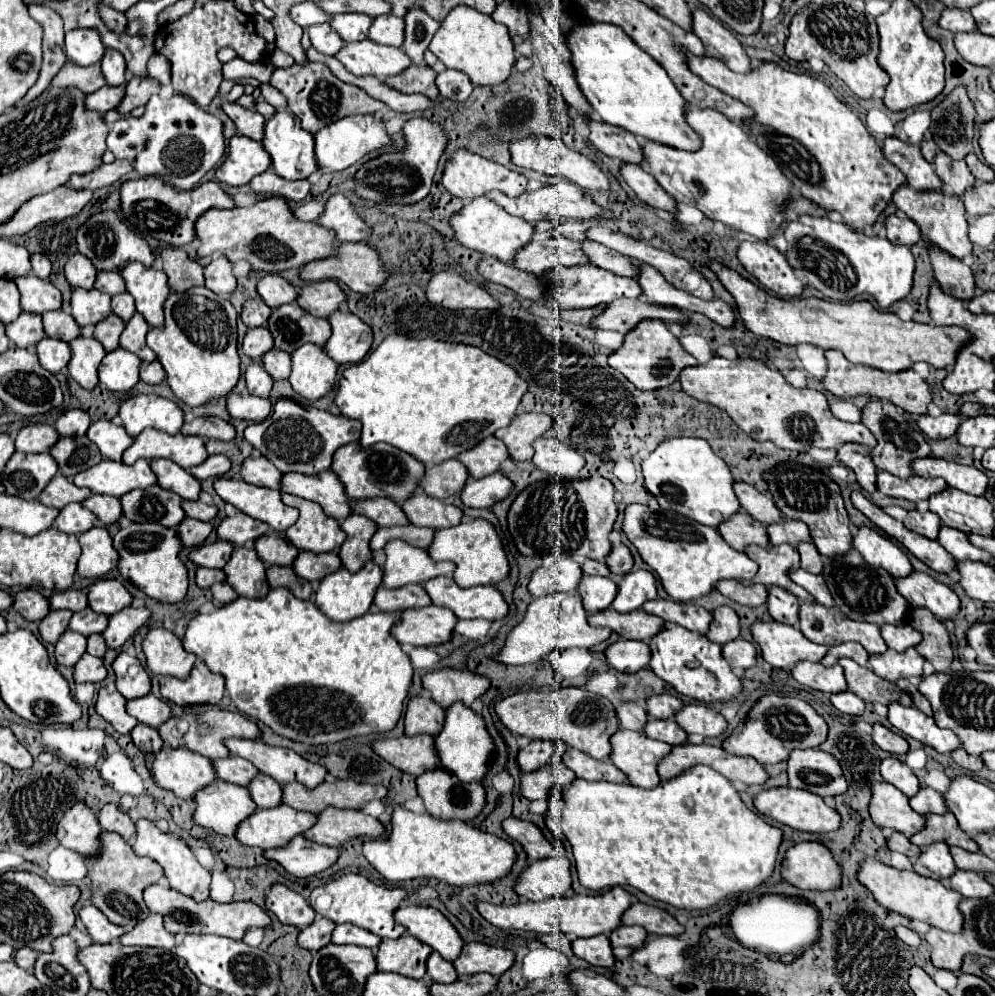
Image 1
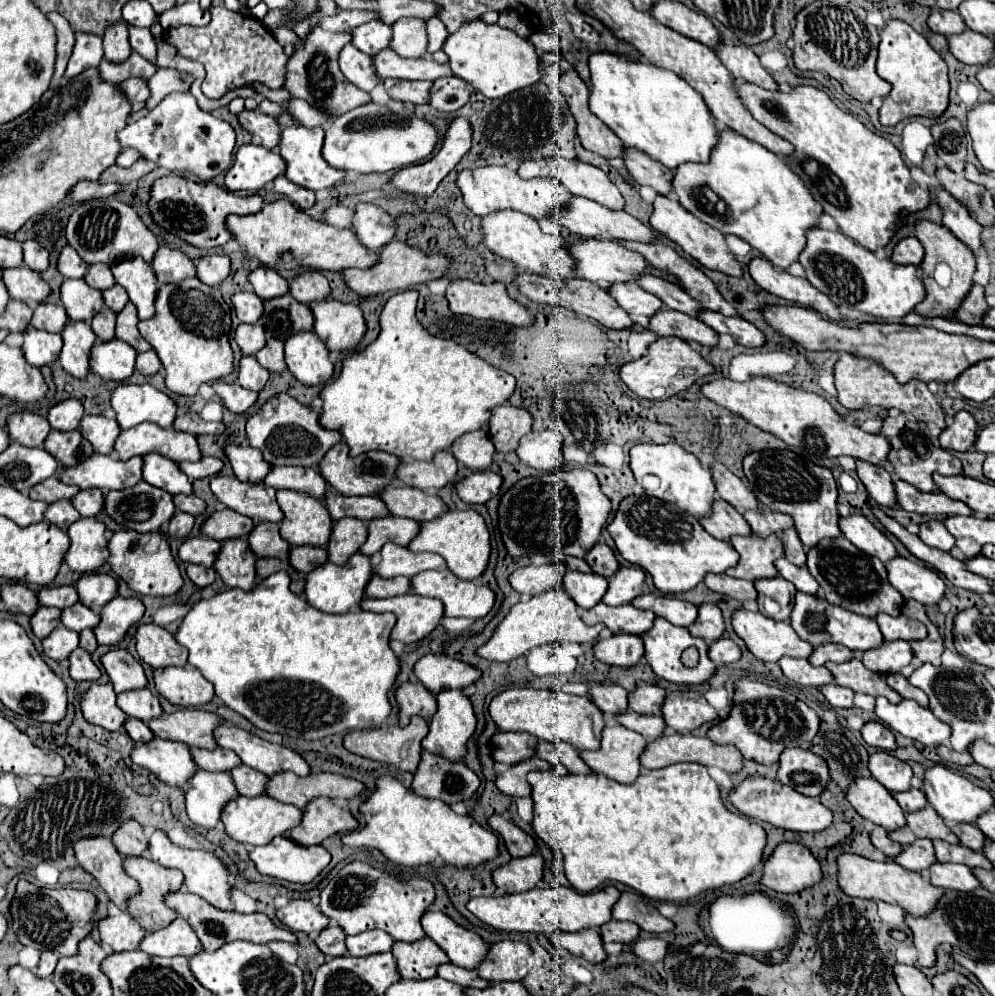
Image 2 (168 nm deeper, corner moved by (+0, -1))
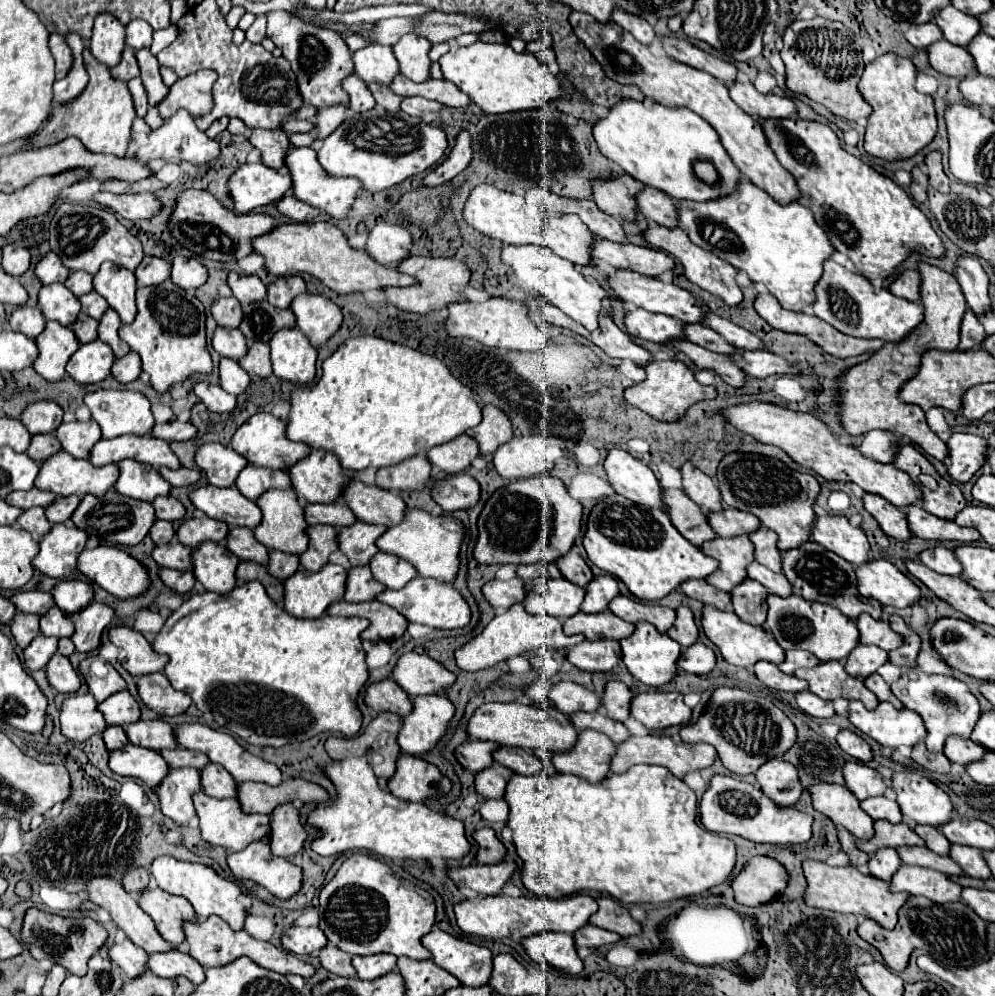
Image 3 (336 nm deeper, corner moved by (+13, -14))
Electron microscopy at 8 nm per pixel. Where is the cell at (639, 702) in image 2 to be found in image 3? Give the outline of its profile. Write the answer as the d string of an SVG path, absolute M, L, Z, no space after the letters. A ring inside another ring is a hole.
M609 681L605 683L605 693L601 699L601 707L605 709L605 715L615 721L625 721L629 717L629 705L631 705L633 693L629 687L621 681Z

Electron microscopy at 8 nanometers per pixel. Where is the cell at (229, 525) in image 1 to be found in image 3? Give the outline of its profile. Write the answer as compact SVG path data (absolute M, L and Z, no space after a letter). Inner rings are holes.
M193 517L181 523L181 527L177 529L177 539L187 545L187 547L195 547L203 541L223 541L227 537L229 527L223 521L211 519L211 517Z

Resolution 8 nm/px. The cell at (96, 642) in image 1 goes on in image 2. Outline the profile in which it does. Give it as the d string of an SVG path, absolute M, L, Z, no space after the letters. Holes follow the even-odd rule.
M82 630L82 632L80 632L80 648L88 650L90 654L98 648L98 642L96 642L92 630Z

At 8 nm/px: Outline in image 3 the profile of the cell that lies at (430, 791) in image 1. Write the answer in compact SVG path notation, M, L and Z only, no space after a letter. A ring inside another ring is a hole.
M401 755L397 759L397 771L387 785L393 795L407 801L439 799L451 789L449 779L435 765L413 755Z

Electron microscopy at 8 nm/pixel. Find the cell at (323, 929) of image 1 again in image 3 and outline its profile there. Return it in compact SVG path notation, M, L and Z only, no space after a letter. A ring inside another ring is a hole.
M331 943L325 949L321 949L319 959L321 959L321 965L329 973L333 973L333 975L339 975L339 977L357 977L357 971L351 965L351 955L343 953L339 947L335 947Z

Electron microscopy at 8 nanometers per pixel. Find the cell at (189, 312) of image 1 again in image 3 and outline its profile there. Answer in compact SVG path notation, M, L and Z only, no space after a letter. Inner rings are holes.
M171 279L157 287L137 289L137 317L131 325L119 327L119 337L139 353L141 367L159 393L165 393L173 383L183 383L191 375L211 373L213 369L205 341L205 307L193 293L177 287Z

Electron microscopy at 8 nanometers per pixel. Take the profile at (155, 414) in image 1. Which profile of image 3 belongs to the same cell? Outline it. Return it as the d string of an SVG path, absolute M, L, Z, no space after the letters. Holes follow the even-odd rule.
M99 389L93 393L85 395L85 405L91 411L91 417L99 423L101 427L101 435L105 439L111 437L119 437L125 433L133 433L133 435L149 435L155 419L151 415L151 407L145 395L135 393L135 391L125 391L125 389Z

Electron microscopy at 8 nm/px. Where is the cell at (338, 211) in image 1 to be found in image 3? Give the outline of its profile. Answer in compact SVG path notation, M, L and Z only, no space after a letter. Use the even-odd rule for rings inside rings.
M381 221L369 233L369 241L365 249L375 261L387 267L393 267L393 265L397 267L403 259L411 255L411 245L413 245L411 233L405 227Z

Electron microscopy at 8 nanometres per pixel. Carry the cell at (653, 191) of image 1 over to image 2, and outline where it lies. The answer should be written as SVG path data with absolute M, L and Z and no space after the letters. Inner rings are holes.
M658 194L658 196L660 198L654 200L654 214L650 218L650 226L656 232L666 236L670 242L678 244L688 256L696 258L702 266L712 268L712 270L720 270L720 272L730 274L730 276L742 276L740 264L736 262L734 254L728 250L720 230L714 230L712 226L706 226L706 222L700 222L698 218L694 218L694 214L690 214L686 208L682 208L676 198L662 196L662 194Z

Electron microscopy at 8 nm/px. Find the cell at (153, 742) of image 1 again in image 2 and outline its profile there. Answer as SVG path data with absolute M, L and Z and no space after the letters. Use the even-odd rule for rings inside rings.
M128 718L126 720L126 726L124 730L130 734L130 738L136 742L136 744L146 744L154 738L152 730L148 728L148 724L144 724L142 720L134 720L134 718Z

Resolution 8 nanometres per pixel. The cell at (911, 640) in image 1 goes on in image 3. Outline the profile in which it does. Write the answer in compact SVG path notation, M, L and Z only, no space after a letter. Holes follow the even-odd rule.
M859 615L855 623L861 633L859 641L863 645L877 645L883 651L893 651L895 647L901 645L901 635L897 635L883 619L873 619L871 615Z

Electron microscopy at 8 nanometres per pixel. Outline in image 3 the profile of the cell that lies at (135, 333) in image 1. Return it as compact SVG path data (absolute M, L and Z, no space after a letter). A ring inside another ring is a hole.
M107 309L105 315L99 319L99 329L97 329L99 339L113 349L115 357L123 357L123 355L129 353L129 345L125 345L125 343L119 339L119 335L117 335L119 325L121 325L119 315L117 315L113 309Z

